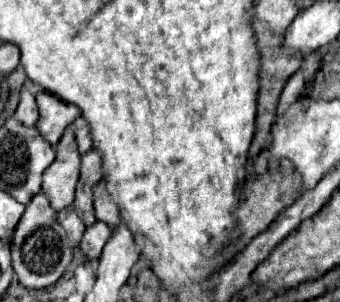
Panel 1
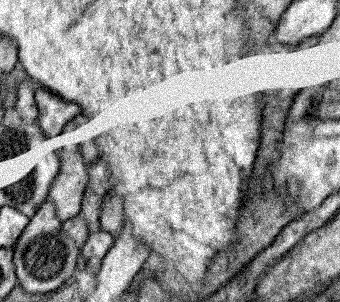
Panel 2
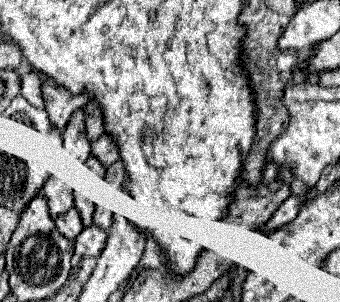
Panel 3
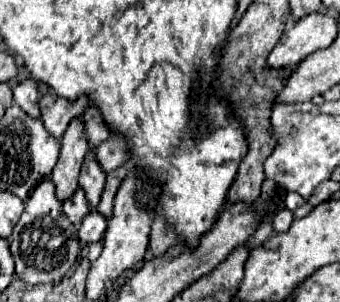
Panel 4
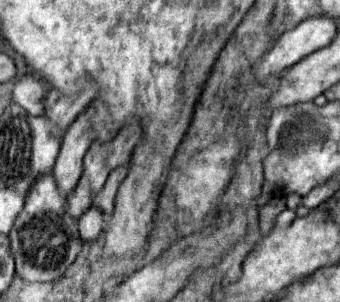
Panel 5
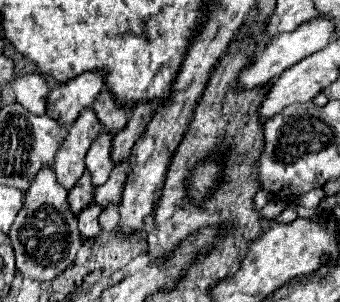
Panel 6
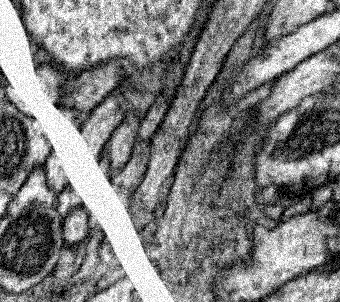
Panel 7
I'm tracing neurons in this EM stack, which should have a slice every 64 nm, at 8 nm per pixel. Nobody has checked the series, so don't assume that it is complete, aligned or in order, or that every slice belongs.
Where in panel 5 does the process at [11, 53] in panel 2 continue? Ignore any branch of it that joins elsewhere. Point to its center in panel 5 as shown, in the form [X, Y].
[3, 67]

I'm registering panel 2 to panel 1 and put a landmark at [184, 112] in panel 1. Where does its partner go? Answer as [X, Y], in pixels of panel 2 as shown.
[188, 124]

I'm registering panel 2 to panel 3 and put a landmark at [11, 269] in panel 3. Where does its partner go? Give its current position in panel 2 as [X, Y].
[19, 261]

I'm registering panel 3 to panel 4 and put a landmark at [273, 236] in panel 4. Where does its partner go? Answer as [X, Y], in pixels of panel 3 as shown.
[278, 223]

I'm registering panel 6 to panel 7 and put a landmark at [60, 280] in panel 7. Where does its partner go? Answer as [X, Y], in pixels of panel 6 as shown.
[80, 269]

